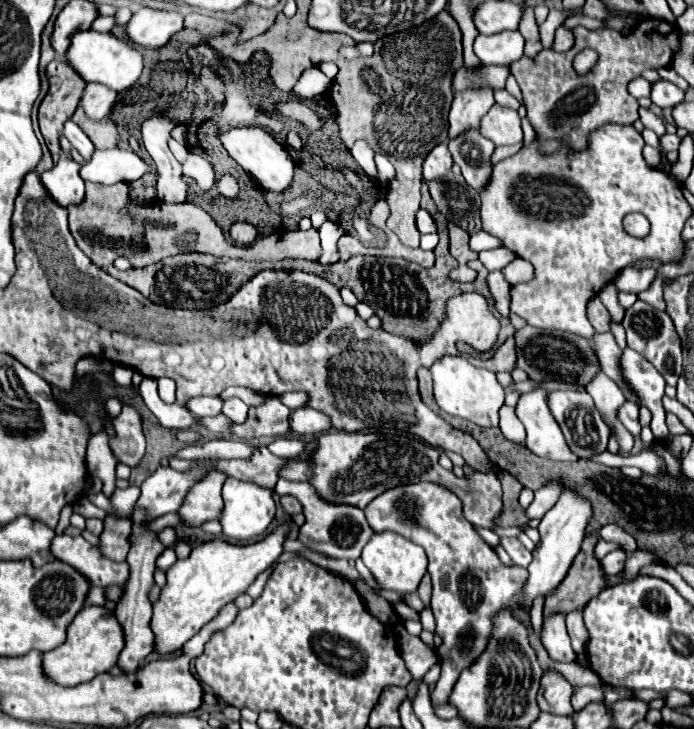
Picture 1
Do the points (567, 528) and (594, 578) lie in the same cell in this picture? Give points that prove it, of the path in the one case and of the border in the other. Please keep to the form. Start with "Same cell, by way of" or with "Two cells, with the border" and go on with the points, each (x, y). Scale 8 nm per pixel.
Two cells, with the border (546, 597), (556, 587), (559, 587), (560, 581), (564, 579), (570, 565), (572, 565), (576, 555), (580, 552), (581, 544), (587, 534)

